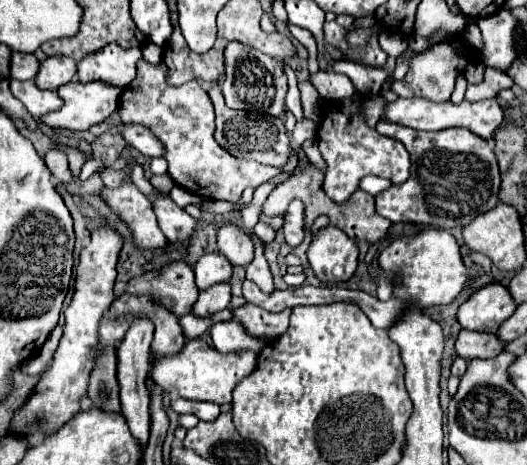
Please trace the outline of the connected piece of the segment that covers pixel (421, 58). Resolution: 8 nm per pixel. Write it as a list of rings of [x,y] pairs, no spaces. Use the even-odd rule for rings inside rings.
[[[454,39],[454,43],[438,43],[436,47],[430,47],[424,53],[418,53],[410,61],[406,79],[400,83],[392,83],[392,91],[398,97],[424,97],[424,99],[430,99],[434,103],[444,103],[450,99],[450,95],[454,91],[456,75],[462,73],[468,65],[466,55],[470,55],[470,53],[464,47],[462,39]]]

